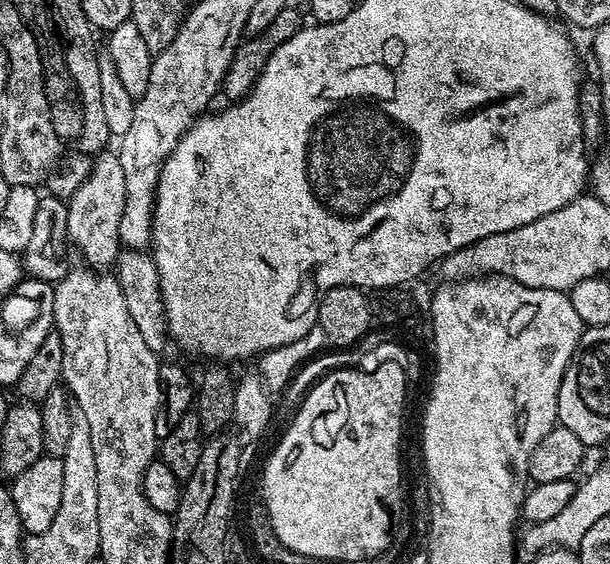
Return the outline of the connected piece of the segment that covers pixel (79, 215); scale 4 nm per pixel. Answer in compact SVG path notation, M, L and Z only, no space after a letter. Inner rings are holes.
M102 151L97 154L93 158L94 166L92 167L92 171L88 175L88 179L84 179L84 183L80 183L80 187L75 191L75 193L70 196L70 200L68 202L68 235L70 236L73 248L75 250L78 249L82 252L82 257L87 266L93 267L98 271L106 271L113 266L114 262L117 261L118 255L120 252L120 242L118 236L120 235L120 219L124 215L124 167L120 167L120 159L118 158L117 152L114 151Z

